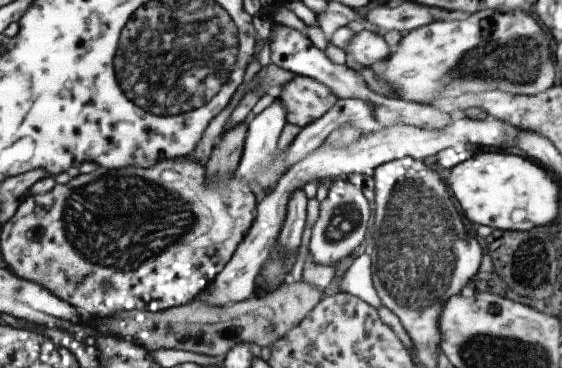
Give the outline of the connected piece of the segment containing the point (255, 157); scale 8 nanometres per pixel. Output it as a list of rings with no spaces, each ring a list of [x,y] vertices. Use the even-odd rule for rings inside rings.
[[[277,98],[249,119],[244,151],[234,173],[236,179],[244,181],[254,193],[259,190],[258,173],[272,158],[278,137],[287,124],[286,114],[286,107]]]

